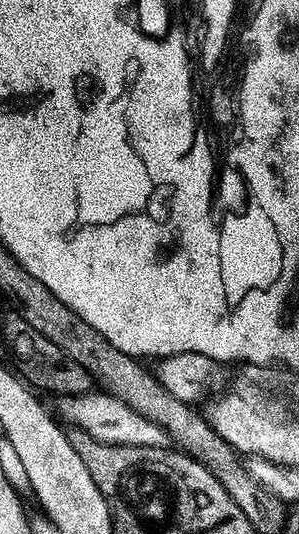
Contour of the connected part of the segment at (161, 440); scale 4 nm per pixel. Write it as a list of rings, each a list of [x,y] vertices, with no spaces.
[[[89,391],[87,393],[73,393],[59,398],[61,422],[69,421],[73,430],[89,433],[96,441],[102,444],[127,445],[136,449],[160,449],[169,444],[167,431],[156,423],[150,422],[138,411],[132,410],[124,402],[101,391]]]

